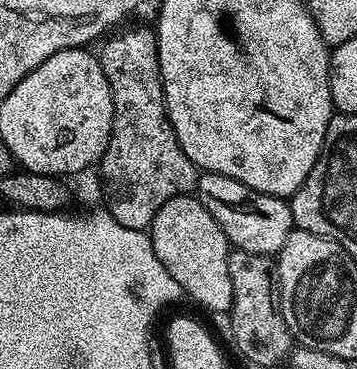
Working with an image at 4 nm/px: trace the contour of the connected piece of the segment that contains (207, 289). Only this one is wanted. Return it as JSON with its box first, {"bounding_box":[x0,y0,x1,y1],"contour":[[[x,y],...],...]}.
{"bounding_box":[149,194,233,311],"contour":[[[182,194],[173,200],[165,200],[153,216],[149,227],[149,237],[157,260],[165,264],[165,272],[177,280],[180,291],[187,294],[199,306],[207,310],[230,311],[233,300],[233,280],[229,280],[227,256],[229,243],[225,232],[209,216],[198,197]]]}

